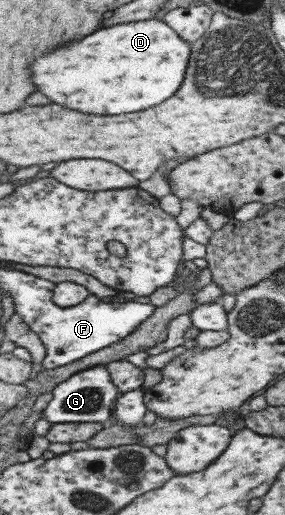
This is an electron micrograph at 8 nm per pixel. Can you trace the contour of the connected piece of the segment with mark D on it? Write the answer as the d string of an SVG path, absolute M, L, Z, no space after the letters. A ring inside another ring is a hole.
M152 18L98 30L86 40L72 44L70 48L60 48L58 52L50 52L50 56L44 56L34 66L34 80L38 80L40 92L50 96L58 104L78 108L82 112L116 116L126 112L148 110L174 96L184 84L190 56L192 56L192 43L180 38L180 34L164 20Z

